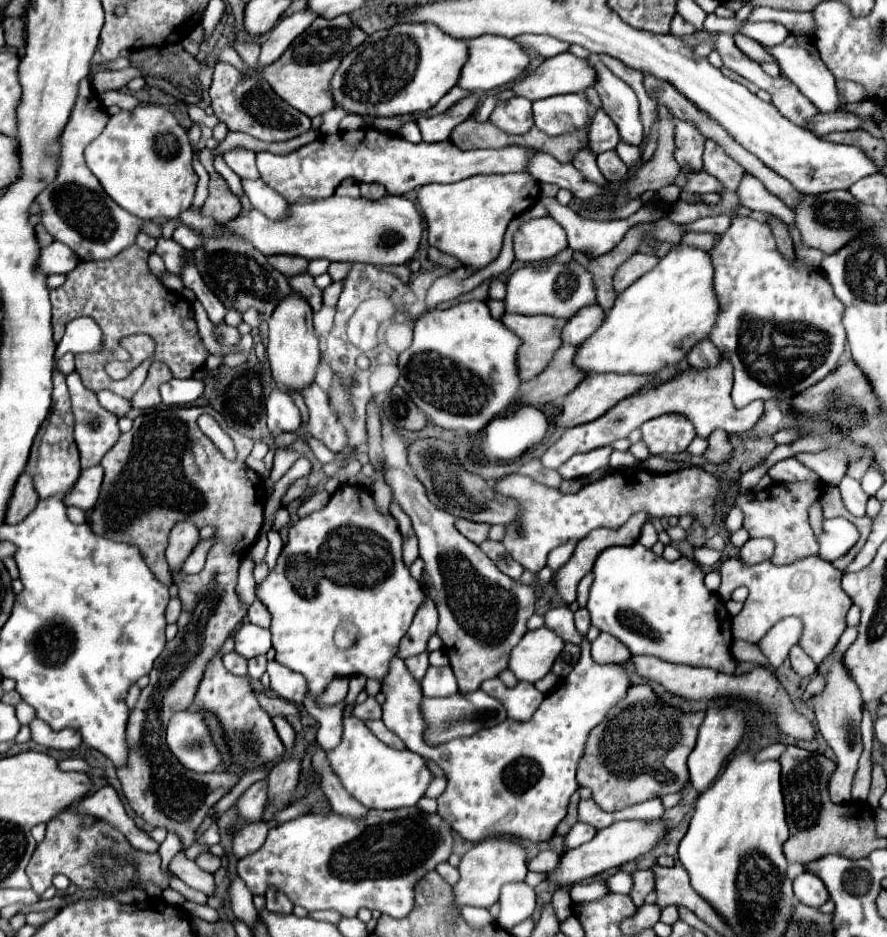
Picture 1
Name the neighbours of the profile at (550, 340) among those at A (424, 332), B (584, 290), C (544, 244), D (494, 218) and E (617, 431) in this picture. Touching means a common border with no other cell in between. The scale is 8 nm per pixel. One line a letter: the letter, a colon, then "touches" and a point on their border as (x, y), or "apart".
A: touches (516, 350)
B: touches (536, 314)
C: apart
D: apart
E: apart

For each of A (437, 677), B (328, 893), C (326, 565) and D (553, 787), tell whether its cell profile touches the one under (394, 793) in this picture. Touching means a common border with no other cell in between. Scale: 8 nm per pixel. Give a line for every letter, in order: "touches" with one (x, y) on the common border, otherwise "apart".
A: apart
B: touches (392, 809)
C: touches (341, 734)
D: touches (416, 753)

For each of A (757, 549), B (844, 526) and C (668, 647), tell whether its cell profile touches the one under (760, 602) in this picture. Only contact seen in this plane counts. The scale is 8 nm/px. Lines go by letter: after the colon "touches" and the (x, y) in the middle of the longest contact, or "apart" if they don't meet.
A: touches (753, 563)
B: touches (824, 559)
C: touches (731, 629)

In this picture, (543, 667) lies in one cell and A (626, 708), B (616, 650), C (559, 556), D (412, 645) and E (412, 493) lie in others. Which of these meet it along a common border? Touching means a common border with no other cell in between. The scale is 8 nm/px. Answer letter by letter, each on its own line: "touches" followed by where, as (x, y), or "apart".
A: apart
B: apart
C: apart
D: apart
E: touches (513, 647)

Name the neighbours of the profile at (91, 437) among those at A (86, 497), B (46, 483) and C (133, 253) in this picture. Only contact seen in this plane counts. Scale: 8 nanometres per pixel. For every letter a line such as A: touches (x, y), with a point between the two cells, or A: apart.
A: touches (90, 466)
B: touches (73, 423)
C: touches (78, 374)

